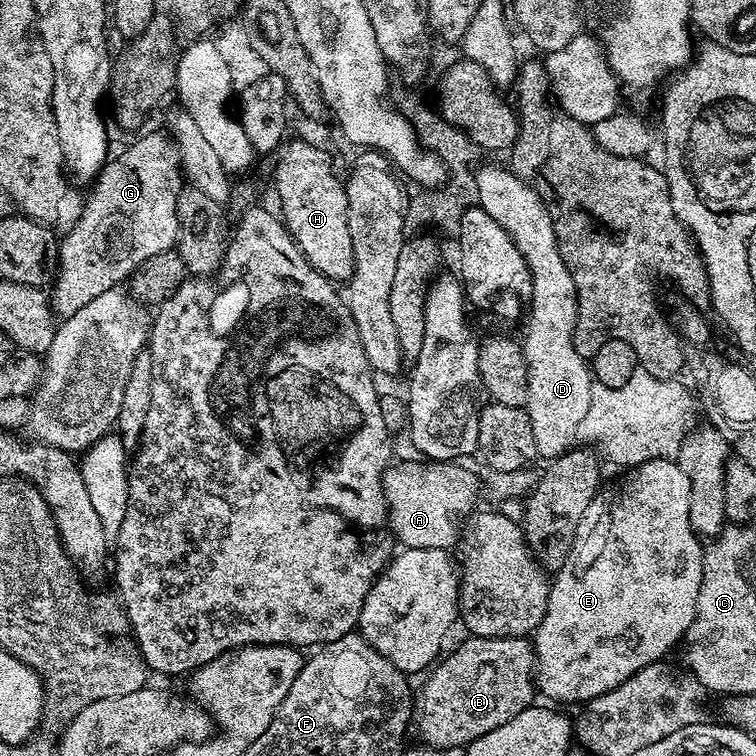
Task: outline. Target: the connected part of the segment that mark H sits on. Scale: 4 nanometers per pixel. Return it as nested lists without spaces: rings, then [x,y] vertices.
[[[291,140],[283,145],[282,151],[275,157],[276,196],[280,199],[279,211],[284,225],[296,239],[304,257],[323,276],[333,282],[348,282],[354,270],[355,258],[347,217],[345,181],[336,177],[331,158],[318,145],[308,140]]]

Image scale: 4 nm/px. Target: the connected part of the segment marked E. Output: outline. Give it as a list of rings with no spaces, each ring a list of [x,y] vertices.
[[[675,459],[648,461],[625,471],[624,477],[617,484],[601,487],[595,498],[586,506],[586,514],[582,522],[578,522],[576,531],[576,541],[566,558],[566,562],[555,569],[554,579],[551,581],[548,609],[542,618],[540,625],[536,627],[534,633],[534,651],[536,654],[536,670],[534,673],[534,683],[542,697],[549,696],[557,705],[576,704],[583,705],[589,700],[598,698],[614,686],[622,686],[626,678],[638,674],[646,666],[663,661],[664,656],[672,647],[679,645],[683,641],[684,635],[690,630],[690,626],[696,617],[698,610],[698,594],[702,590],[704,581],[704,549],[701,537],[697,536],[695,530],[690,526],[690,478],[681,470]]]

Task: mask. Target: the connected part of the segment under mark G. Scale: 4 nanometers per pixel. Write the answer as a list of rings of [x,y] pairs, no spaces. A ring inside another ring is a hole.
[[[147,132],[137,135],[129,148],[122,149],[117,156],[115,153],[104,165],[91,185],[93,196],[85,202],[72,229],[60,240],[60,263],[50,284],[50,303],[57,317],[78,314],[78,310],[82,310],[86,302],[94,302],[98,294],[123,285],[146,258],[154,258],[154,254],[170,252],[177,247],[180,234],[178,198],[186,184],[179,150],[171,135]]]

